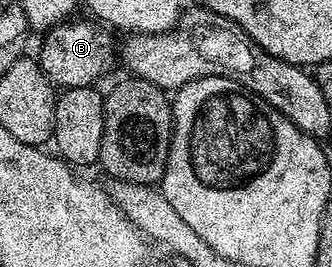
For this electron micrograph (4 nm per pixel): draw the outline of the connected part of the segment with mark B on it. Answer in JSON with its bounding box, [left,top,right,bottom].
[37,20,117,90]

